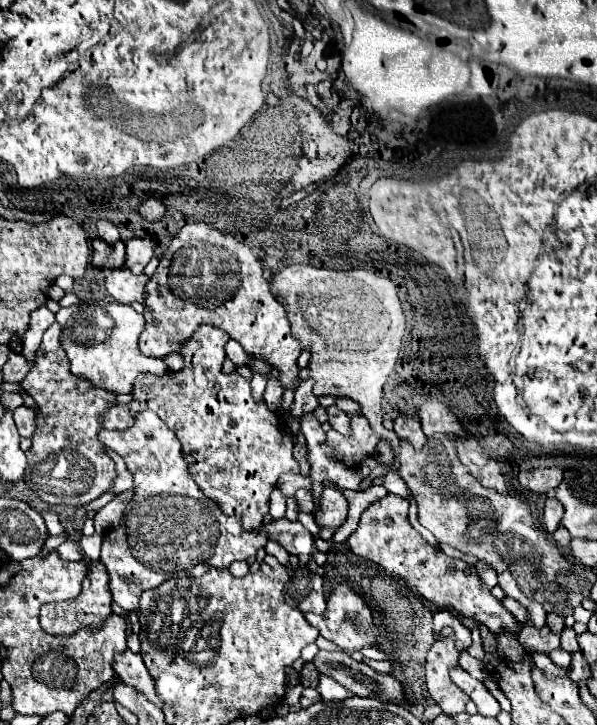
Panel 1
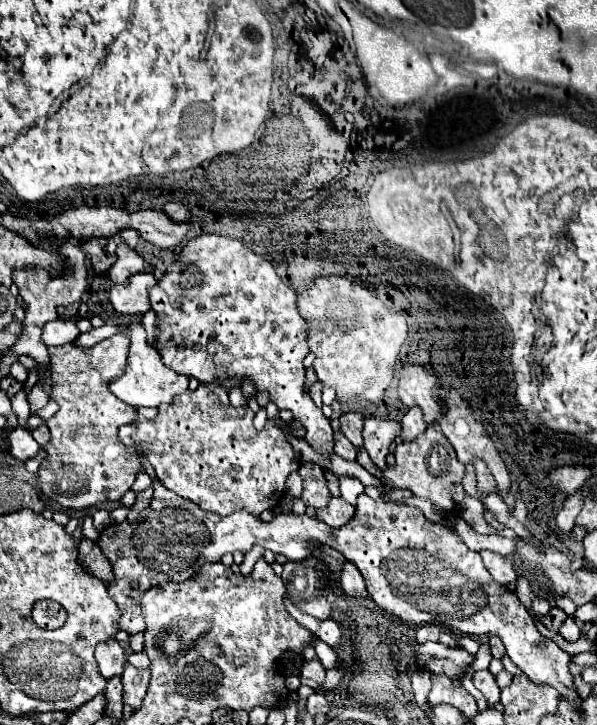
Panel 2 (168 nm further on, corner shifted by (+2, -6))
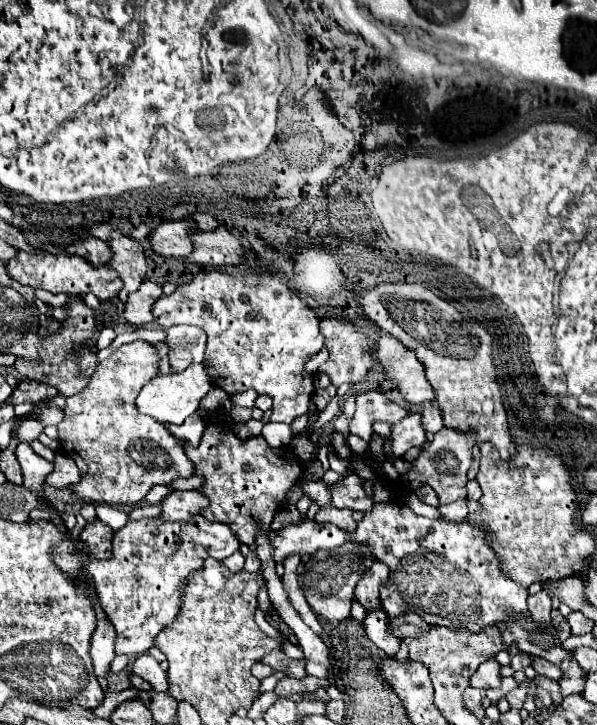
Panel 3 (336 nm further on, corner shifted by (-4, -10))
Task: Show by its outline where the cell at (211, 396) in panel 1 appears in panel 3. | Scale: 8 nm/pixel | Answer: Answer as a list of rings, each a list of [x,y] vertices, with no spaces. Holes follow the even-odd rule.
[[[208,423],[199,447],[187,441],[183,443],[185,455],[195,465],[195,475],[203,477],[199,493],[209,499],[209,507],[201,509],[205,519],[229,523],[239,535],[241,543],[255,543],[257,529],[267,529],[275,511],[285,503],[289,489],[303,475],[301,461],[291,453],[289,447],[269,447],[263,437],[239,439],[229,423]]]

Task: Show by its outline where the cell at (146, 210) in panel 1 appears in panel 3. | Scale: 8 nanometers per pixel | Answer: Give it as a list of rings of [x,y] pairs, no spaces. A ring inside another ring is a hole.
[[[193,213],[189,219],[195,221],[195,225],[197,225],[201,231],[211,231],[211,229],[215,229],[215,227],[219,225],[211,215],[205,215],[205,213]]]

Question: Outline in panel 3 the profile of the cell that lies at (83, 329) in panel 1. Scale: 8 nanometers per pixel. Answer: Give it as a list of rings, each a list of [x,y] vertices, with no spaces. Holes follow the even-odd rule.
[[[193,363],[181,373],[169,373],[169,375],[157,373],[151,381],[147,381],[145,387],[141,387],[141,391],[139,391],[137,399],[135,399],[135,407],[141,413],[151,415],[159,423],[169,421],[169,423],[181,425],[193,411],[197,411],[199,399],[209,391],[209,387],[211,387],[211,379],[207,379],[207,373],[205,373],[203,365]]]

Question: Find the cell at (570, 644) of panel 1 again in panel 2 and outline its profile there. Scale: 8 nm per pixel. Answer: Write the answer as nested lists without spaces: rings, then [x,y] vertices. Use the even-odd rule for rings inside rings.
[[[567,617],[567,619],[565,619],[565,623],[561,625],[559,633],[561,633],[567,641],[577,641],[577,639],[579,639],[581,629],[577,627],[577,623],[575,623],[575,619],[573,619],[573,617]]]

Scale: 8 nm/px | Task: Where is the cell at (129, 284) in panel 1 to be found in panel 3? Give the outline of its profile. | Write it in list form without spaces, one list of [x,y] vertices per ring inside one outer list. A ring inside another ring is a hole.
[[[143,281],[139,291],[131,293],[125,303],[125,319],[133,325],[143,325],[153,321],[153,305],[161,297],[161,285],[155,285],[151,281]]]

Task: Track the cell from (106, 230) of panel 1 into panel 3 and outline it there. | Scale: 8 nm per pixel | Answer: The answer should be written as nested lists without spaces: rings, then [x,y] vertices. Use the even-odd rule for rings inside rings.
[[[167,221],[155,227],[149,235],[151,251],[161,257],[185,257],[191,253],[193,245],[187,237],[187,229],[197,229],[191,221]]]

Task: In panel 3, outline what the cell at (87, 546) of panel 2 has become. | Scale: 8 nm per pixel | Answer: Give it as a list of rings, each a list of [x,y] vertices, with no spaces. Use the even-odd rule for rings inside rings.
[[[99,519],[95,523],[85,525],[81,531],[79,539],[87,543],[87,551],[91,559],[111,559],[111,539],[113,539],[113,529],[101,523]]]

